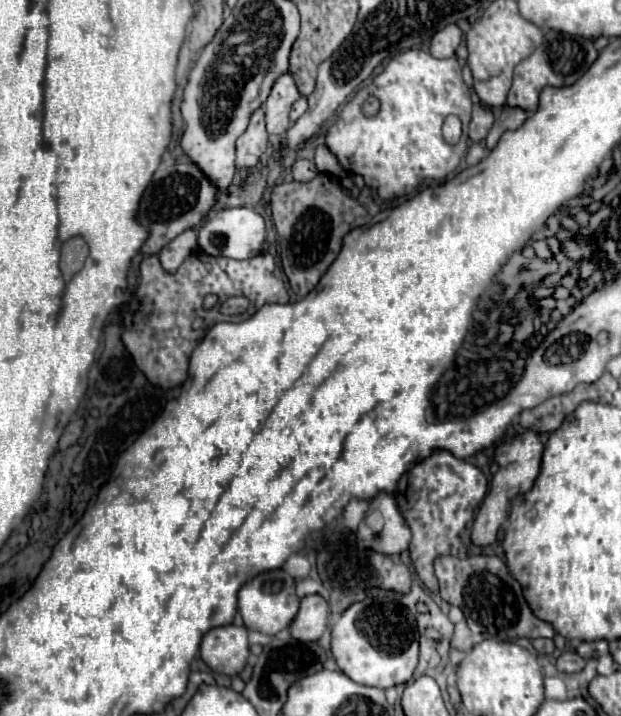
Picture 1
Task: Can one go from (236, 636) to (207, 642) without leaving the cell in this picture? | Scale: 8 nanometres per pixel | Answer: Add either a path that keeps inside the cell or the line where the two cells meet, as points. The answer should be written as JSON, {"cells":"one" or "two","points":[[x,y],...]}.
{"cells":"one","points":[[235,648],[209,653]]}

